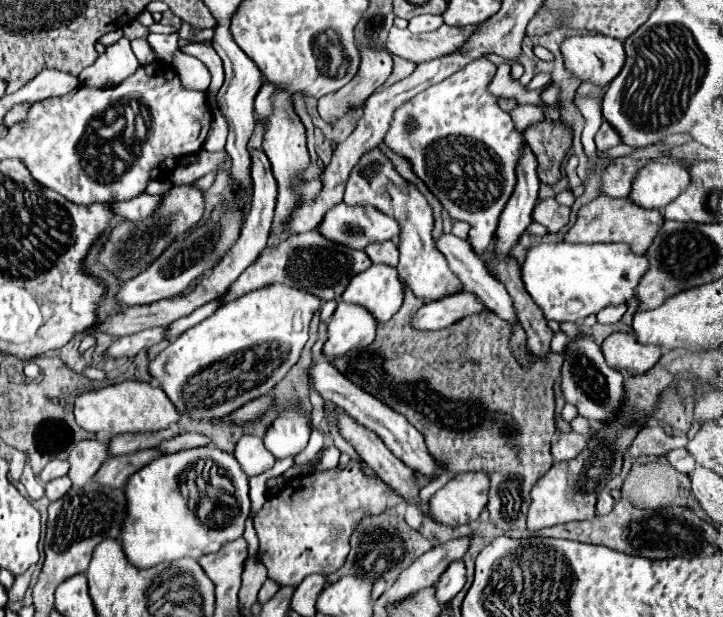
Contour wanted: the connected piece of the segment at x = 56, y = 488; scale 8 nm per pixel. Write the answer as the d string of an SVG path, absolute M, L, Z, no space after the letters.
M68 476L58 478L58 480L50 480L50 482L46 484L46 496L48 496L48 500L50 500L50 502L58 500L60 496L64 496L64 494L70 490L70 486L72 486L72 482L70 482Z

